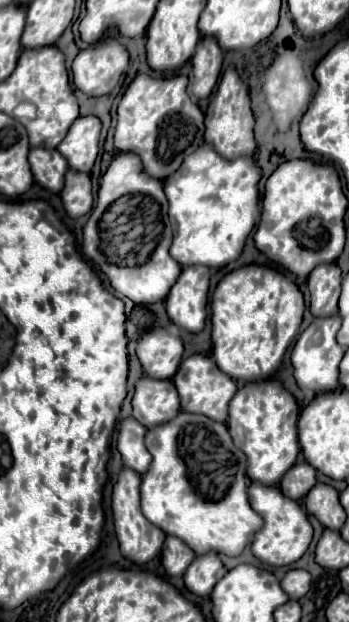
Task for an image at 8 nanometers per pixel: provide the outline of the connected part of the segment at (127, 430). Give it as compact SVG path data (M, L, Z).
M134 418L120 422L118 452L122 454L122 466L134 468L138 474L144 474L150 466L150 452L144 446L144 436L146 428L142 428Z

